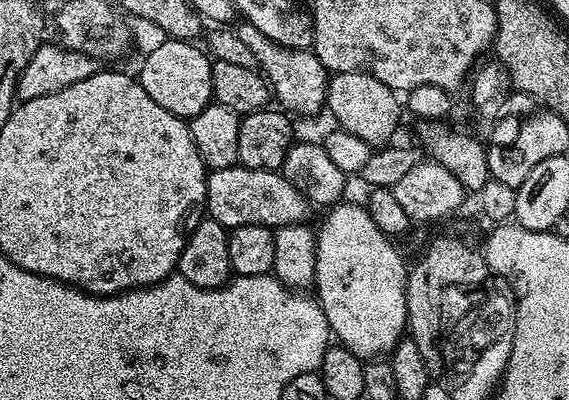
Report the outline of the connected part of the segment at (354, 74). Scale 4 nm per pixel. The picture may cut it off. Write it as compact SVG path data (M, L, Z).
M346 71L345 73L333 73L328 79L328 100L326 102L327 112L332 112L335 124L345 129L350 135L358 135L358 139L366 139L366 143L373 147L384 147L393 140L396 128L400 125L400 109L402 113L402 101L398 98L397 90L386 87L374 75L359 73L358 71Z

